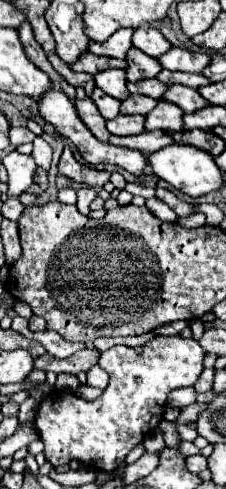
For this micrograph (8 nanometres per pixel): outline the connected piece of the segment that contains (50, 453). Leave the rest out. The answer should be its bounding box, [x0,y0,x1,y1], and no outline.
[33,335,205,471]

